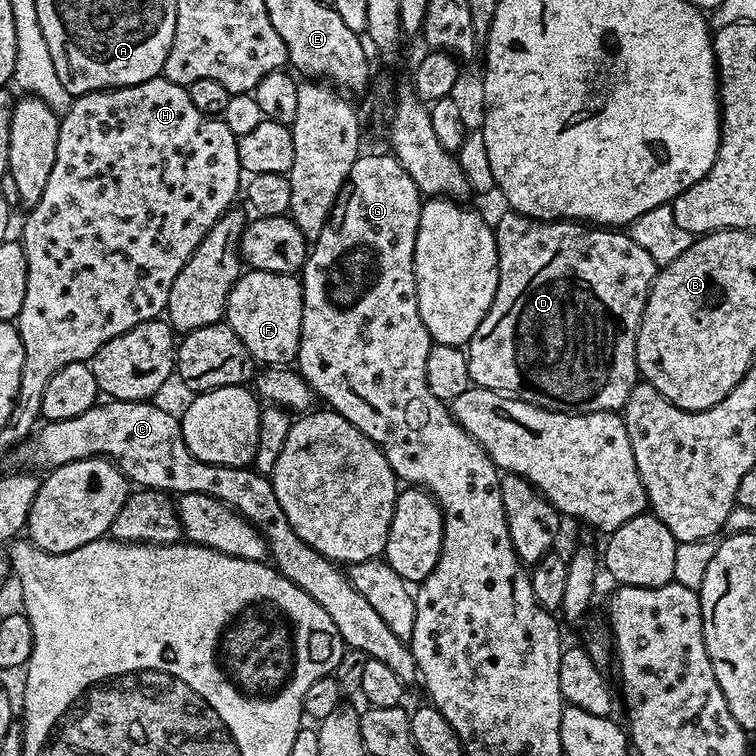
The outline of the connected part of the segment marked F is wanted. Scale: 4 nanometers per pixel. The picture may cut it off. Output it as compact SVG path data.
M248 270L228 292L226 323L240 335L246 350L261 365L288 366L300 354L303 309L304 285L295 275Z

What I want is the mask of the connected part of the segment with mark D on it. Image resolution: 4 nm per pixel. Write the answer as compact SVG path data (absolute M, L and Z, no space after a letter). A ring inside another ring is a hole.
M504 210L504 213L494 220L494 231L498 250L498 290L494 294L490 310L484 315L478 330L474 330L466 345L473 385L494 390L502 396L512 396L515 400L530 402L551 412L620 412L638 386L636 339L652 283L656 281L658 267L654 259L631 239L627 231L605 230L584 222L535 220L522 215L521 212Z

